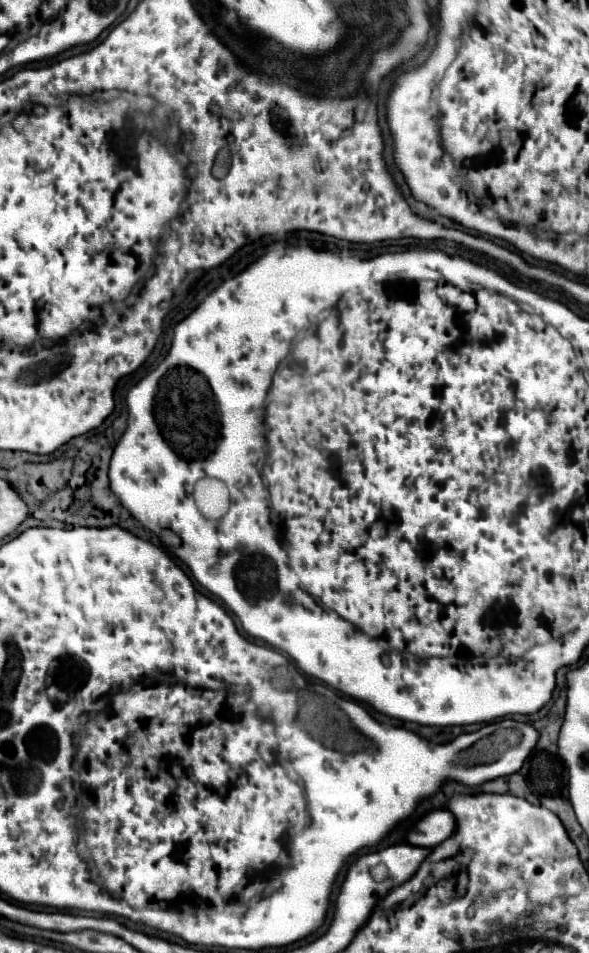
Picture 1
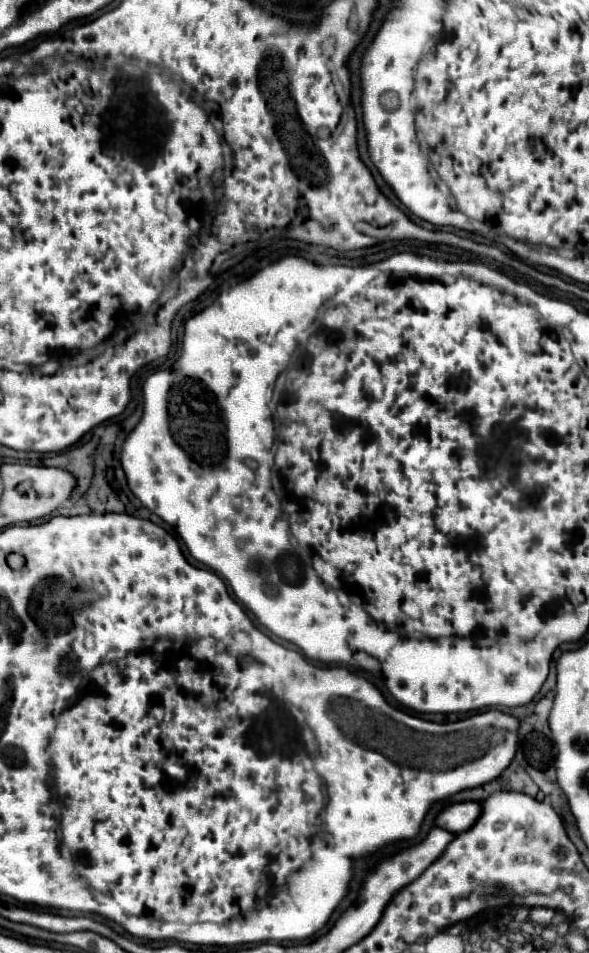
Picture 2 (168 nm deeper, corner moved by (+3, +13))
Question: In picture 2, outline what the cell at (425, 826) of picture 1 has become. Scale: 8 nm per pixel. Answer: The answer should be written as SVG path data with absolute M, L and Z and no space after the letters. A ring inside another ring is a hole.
M475 801L469 803L453 803L447 805L439 815L437 815L437 825L451 831L451 833L463 833L469 831L475 825L475 819L481 815L481 805Z

